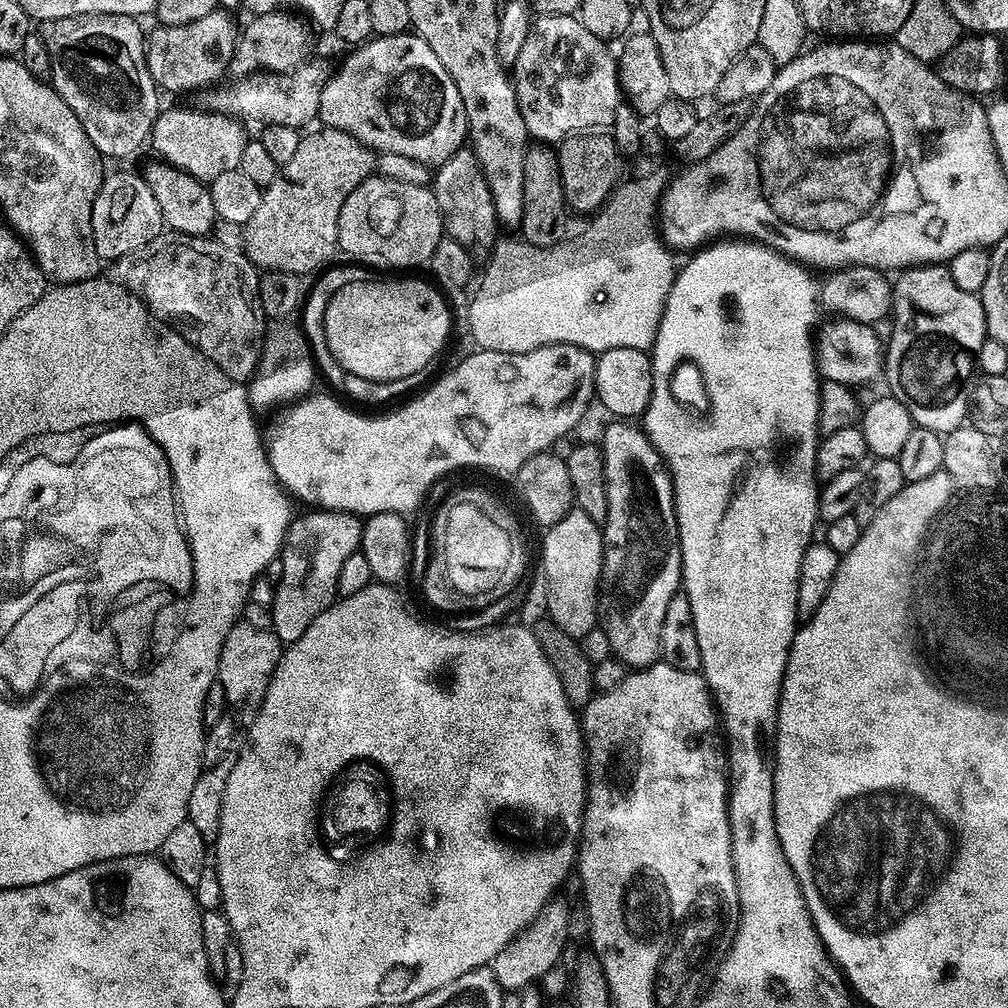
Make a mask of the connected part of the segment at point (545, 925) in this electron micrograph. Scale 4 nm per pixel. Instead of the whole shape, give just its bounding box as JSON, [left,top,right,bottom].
[491,899,568,994]

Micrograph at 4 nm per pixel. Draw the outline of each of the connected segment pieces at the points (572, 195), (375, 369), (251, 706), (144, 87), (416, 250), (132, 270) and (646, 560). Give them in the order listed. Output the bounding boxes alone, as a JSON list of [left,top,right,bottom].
[[554,130,618,213],[324,278,452,382],[216,622,281,722],[38,14,162,160],[338,174,445,269],[111,230,266,385],[598,422,682,669]]

